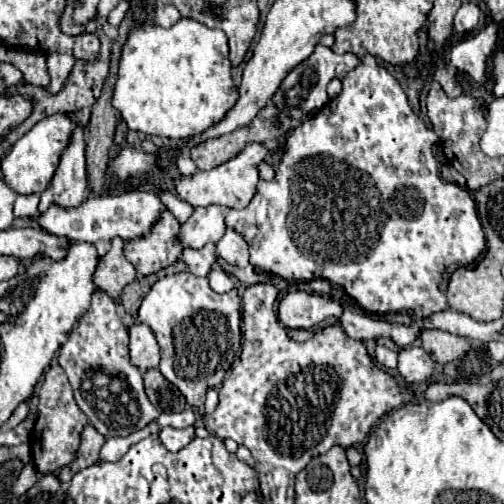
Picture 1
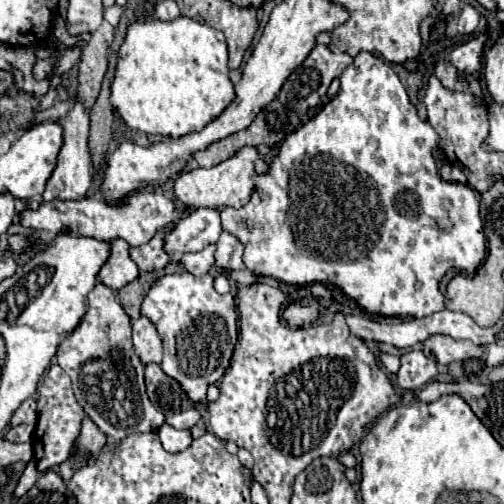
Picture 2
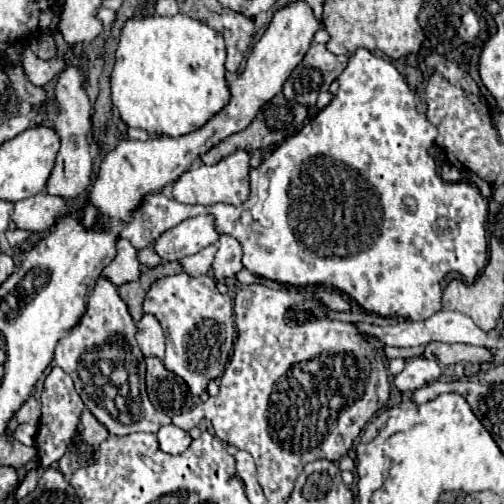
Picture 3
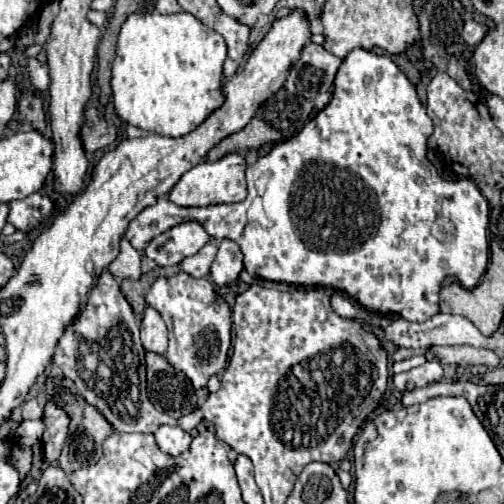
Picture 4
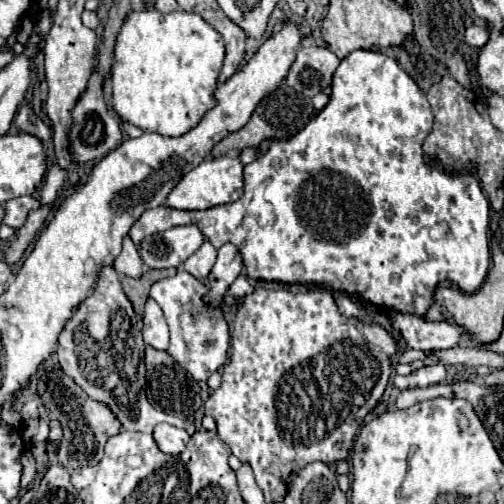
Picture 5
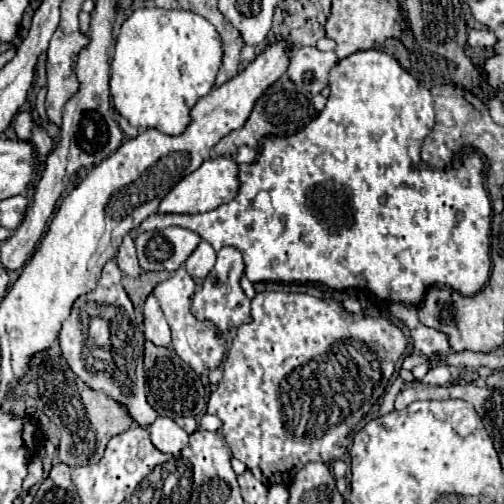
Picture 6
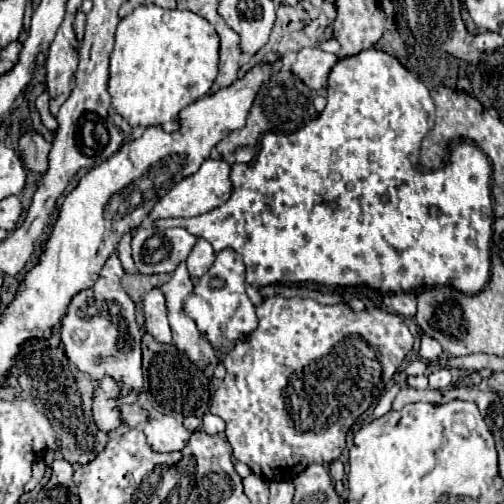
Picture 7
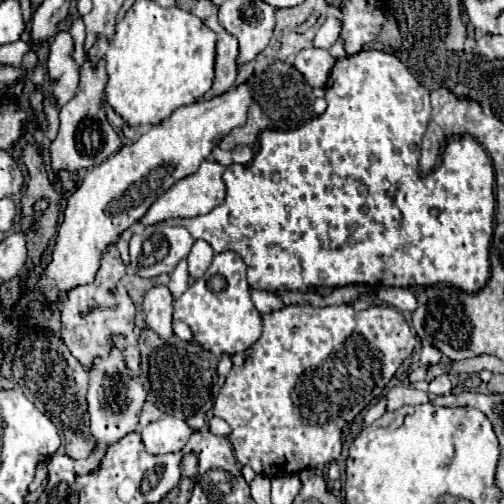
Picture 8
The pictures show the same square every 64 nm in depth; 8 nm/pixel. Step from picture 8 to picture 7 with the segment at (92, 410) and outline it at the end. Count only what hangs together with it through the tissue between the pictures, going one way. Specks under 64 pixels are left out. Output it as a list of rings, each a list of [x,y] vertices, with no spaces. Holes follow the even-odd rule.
[[[104,376],[94,388],[94,404],[92,404],[98,430],[112,434],[118,428],[124,428],[126,424],[120,408],[124,404],[136,404],[138,398],[140,398],[140,392],[128,390],[124,396],[122,382],[114,380],[112,376]]]

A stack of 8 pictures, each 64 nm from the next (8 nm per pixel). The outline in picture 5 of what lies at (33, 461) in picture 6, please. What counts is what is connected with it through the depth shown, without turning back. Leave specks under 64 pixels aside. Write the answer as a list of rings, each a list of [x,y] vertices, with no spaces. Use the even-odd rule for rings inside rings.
[[[26,450],[22,454],[22,466],[24,466],[24,474],[22,474],[22,488],[28,490],[30,484],[36,480],[36,460],[30,454],[30,450]]]

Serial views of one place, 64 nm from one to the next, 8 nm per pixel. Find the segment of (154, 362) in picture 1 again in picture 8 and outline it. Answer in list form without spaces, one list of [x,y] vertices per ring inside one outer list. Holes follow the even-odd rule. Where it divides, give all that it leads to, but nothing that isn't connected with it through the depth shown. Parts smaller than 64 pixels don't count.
[[[154,286],[146,292],[142,310],[146,314],[146,324],[164,340],[168,340],[172,332],[172,308],[174,298],[172,292],[168,292],[168,286]]]

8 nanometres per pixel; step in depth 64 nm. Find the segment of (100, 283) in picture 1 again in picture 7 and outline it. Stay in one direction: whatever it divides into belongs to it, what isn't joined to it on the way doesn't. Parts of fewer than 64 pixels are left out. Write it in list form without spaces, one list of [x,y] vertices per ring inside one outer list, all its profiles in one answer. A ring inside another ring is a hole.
[[[126,232],[118,244],[118,254],[120,254],[120,262],[124,266],[126,272],[136,272],[136,266],[134,266],[134,260],[132,260],[132,250],[130,250],[130,240],[132,240],[132,234]]]

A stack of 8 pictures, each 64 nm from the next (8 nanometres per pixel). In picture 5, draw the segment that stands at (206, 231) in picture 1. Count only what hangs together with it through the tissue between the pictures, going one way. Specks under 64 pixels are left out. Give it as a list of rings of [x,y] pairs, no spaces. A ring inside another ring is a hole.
[[[176,226],[146,236],[138,248],[140,258],[150,268],[178,268],[204,242],[196,226]]]

